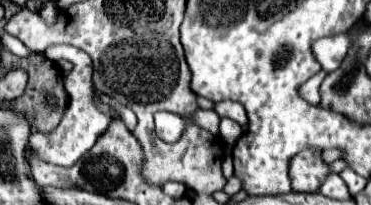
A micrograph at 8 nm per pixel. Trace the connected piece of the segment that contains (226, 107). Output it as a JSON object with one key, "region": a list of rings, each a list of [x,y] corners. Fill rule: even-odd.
{"region":[[[221,101],[215,105],[215,111],[219,117],[229,117],[233,121],[237,121],[239,125],[245,126],[248,123],[245,107],[241,103],[235,101]]]}

